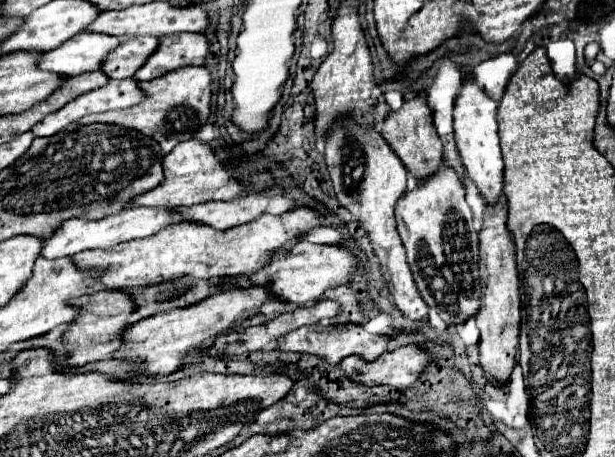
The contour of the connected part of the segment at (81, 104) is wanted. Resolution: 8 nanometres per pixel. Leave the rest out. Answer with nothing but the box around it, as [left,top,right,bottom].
[31,78,145,136]

